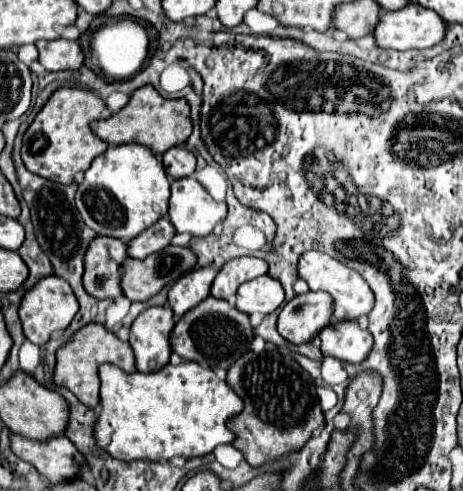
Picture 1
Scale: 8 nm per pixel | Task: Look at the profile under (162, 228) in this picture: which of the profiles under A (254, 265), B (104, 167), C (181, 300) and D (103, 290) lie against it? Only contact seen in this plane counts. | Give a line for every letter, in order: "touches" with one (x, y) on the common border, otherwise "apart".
A: apart
B: touches (147, 227)
C: apart
D: touches (126, 249)

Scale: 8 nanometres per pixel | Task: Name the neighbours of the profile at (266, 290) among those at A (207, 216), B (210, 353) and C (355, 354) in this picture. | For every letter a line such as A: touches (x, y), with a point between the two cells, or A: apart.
A: apart
B: touches (239, 310)
C: apart

